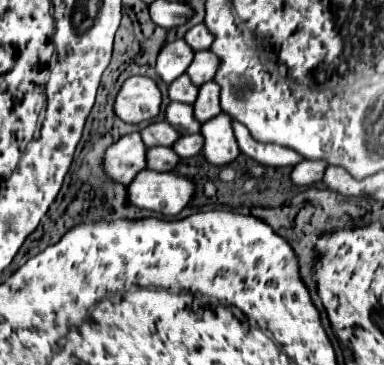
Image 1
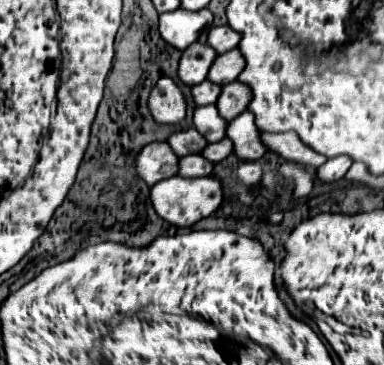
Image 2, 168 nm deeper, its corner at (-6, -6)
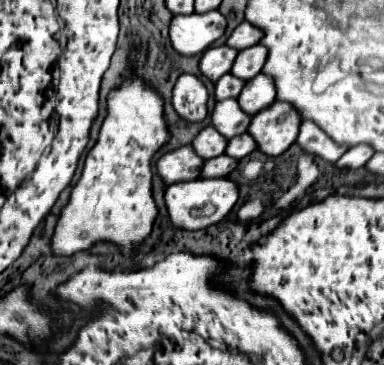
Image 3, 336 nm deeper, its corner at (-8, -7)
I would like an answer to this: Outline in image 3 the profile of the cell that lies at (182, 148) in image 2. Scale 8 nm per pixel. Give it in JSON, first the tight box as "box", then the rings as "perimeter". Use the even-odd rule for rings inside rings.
{"box":[192,126,228,160],"perimeter":[[[208,126],[194,138],[192,146],[204,160],[210,160],[210,158],[216,158],[216,156],[224,154],[224,148],[228,146],[228,140],[224,136],[220,136],[220,132],[216,132],[216,128]]]}

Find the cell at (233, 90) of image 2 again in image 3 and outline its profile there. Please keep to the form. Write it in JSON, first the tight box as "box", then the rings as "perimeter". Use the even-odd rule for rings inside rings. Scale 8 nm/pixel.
{"box":[238,74,276,114],"perimeter":[[[258,74],[252,80],[248,80],[238,96],[240,106],[248,114],[256,114],[268,108],[274,100],[276,100],[276,84],[272,84],[272,76],[264,74]]]}

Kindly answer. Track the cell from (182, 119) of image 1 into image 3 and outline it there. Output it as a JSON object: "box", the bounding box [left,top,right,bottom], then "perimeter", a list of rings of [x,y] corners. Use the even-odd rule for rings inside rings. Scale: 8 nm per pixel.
{"box":[212,98,252,140],"perimeter":[[[228,98],[224,102],[218,102],[212,112],[212,126],[226,136],[228,140],[234,136],[240,136],[248,130],[252,116],[246,114],[236,98]]]}

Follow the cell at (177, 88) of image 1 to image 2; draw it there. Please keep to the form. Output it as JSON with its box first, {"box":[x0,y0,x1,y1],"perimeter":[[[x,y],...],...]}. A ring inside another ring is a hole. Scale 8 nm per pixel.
{"box":[192,81,222,107],"perimeter":[[[210,81],[198,83],[198,85],[192,87],[192,99],[194,99],[194,103],[196,103],[198,107],[202,107],[202,105],[212,105],[212,103],[216,103],[216,99],[218,99],[218,95],[220,95],[220,89],[222,89],[222,87],[218,87],[218,85],[210,83]]]}

